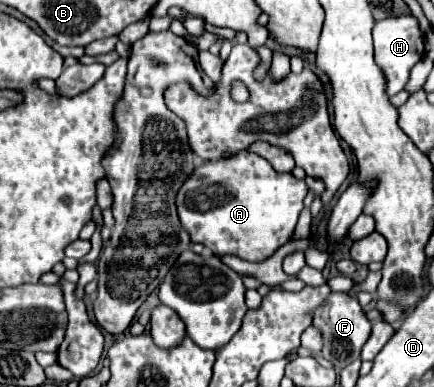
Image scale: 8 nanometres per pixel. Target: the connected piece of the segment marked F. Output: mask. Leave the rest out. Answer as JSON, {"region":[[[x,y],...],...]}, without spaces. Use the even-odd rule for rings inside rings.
{"region":[[[343,291],[329,293],[329,297],[317,309],[313,309],[311,317],[313,317],[313,325],[321,331],[321,337],[323,337],[321,355],[327,361],[331,361],[337,371],[341,371],[351,361],[359,359],[361,347],[365,345],[365,341],[369,339],[369,333],[371,333],[371,321],[367,319],[367,315],[355,295],[343,293]]]}

